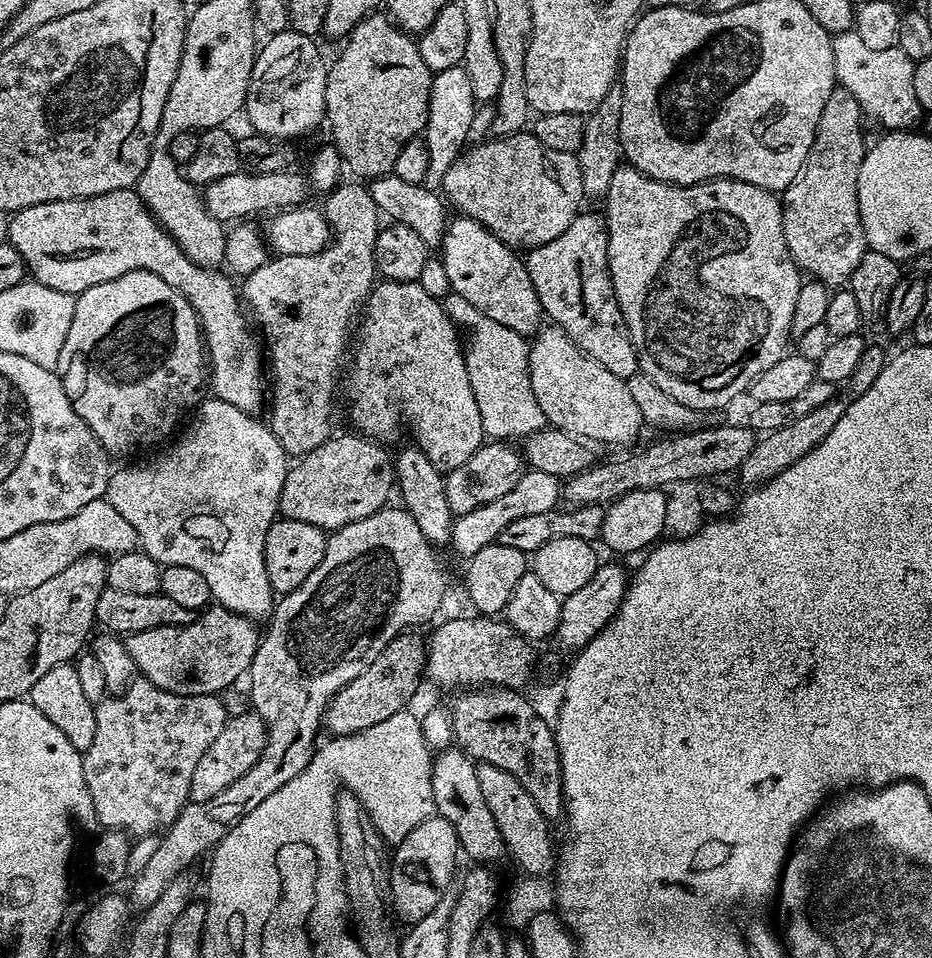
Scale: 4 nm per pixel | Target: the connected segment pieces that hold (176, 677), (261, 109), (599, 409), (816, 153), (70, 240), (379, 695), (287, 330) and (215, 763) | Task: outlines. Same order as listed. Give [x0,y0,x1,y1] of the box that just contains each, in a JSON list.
[[124,606,262,696],[244,28,328,142],[528,326,645,444],[782,86,869,286],[7,188,265,413],[322,630,427,737],[242,182,382,458],[189,710,268,804]]

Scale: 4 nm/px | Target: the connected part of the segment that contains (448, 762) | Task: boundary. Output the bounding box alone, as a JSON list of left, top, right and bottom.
[432,746,505,865]

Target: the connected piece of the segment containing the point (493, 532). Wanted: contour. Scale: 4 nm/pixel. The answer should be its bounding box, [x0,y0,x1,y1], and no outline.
[451,470,561,558]

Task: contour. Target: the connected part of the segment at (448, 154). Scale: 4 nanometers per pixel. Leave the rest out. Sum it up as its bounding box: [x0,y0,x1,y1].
[422,65,478,192]

